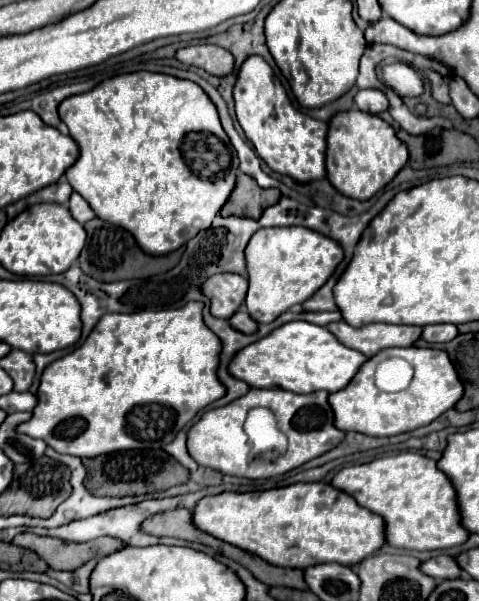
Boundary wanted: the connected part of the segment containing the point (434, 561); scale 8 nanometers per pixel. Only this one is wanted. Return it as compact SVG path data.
M434 556L420 564L420 572L428 574L430 578L436 578L438 582L448 578L458 578L462 572L452 556Z

